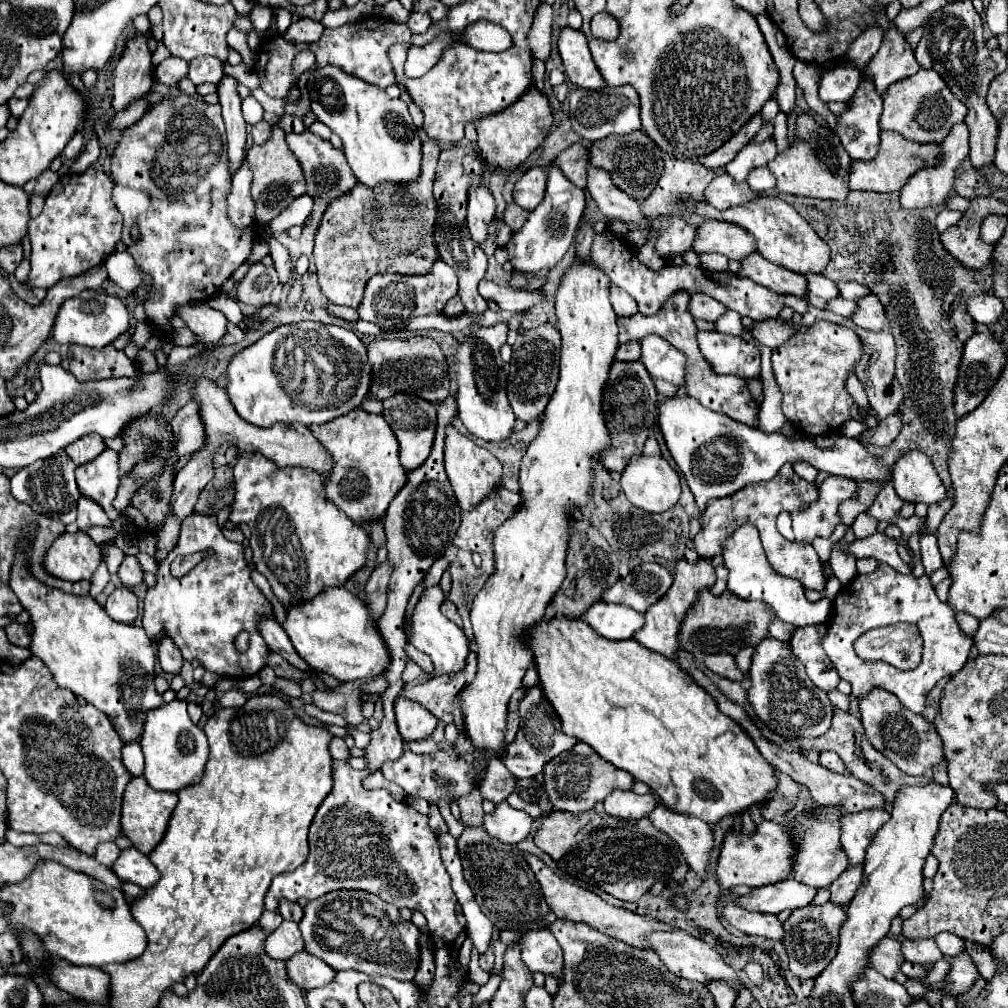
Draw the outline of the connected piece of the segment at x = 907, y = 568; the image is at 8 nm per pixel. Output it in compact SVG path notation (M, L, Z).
M875 533L875 535L865 537L865 539L855 539L849 545L849 551L855 557L873 557L881 563L891 565L893 569L897 569L901 573L911 573L911 565L901 561L901 557L899 557L897 541L887 537L885 533Z

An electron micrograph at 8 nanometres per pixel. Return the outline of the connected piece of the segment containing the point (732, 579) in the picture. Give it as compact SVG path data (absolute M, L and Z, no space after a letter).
M745 524L735 530L732 540L725 542L723 557L725 557L725 567L729 569L727 589L731 593L735 593L739 599L761 599L761 601L767 601L781 621L797 625L797 627L829 621L831 601L829 599L821 599L817 603L811 603L811 601L805 599L803 585L797 579L787 579L787 577L777 575L771 569L771 565L767 563L767 559L765 559L765 551L763 551L758 530L753 525Z

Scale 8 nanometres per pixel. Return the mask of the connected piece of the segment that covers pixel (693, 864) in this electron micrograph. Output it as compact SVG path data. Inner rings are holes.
M657 803L657 807L647 817L659 831L665 831L665 835L669 835L677 847L681 847L681 853L685 855L689 867L699 877L703 877L709 851L713 847L711 827L693 815L671 811L663 803Z

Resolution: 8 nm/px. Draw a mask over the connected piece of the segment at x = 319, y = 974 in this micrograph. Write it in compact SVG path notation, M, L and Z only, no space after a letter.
M307 951L293 955L287 961L287 971L291 981L305 991L315 987L325 987L335 977L335 971L325 961L309 955Z

